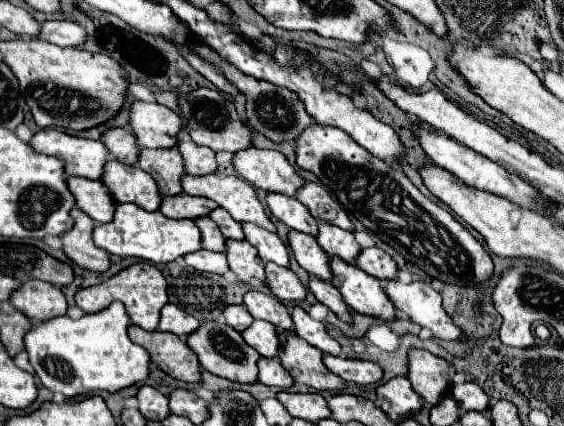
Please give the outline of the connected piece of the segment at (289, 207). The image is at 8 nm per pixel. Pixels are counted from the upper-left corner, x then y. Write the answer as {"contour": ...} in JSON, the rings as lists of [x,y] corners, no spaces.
{"contour":[[[268,192],[266,202],[268,202],[270,212],[278,220],[282,220],[288,228],[294,228],[294,230],[300,230],[300,232],[306,232],[306,234],[312,234],[312,236],[318,232],[314,216],[296,198],[290,198],[290,196],[278,194],[278,192]]]}

